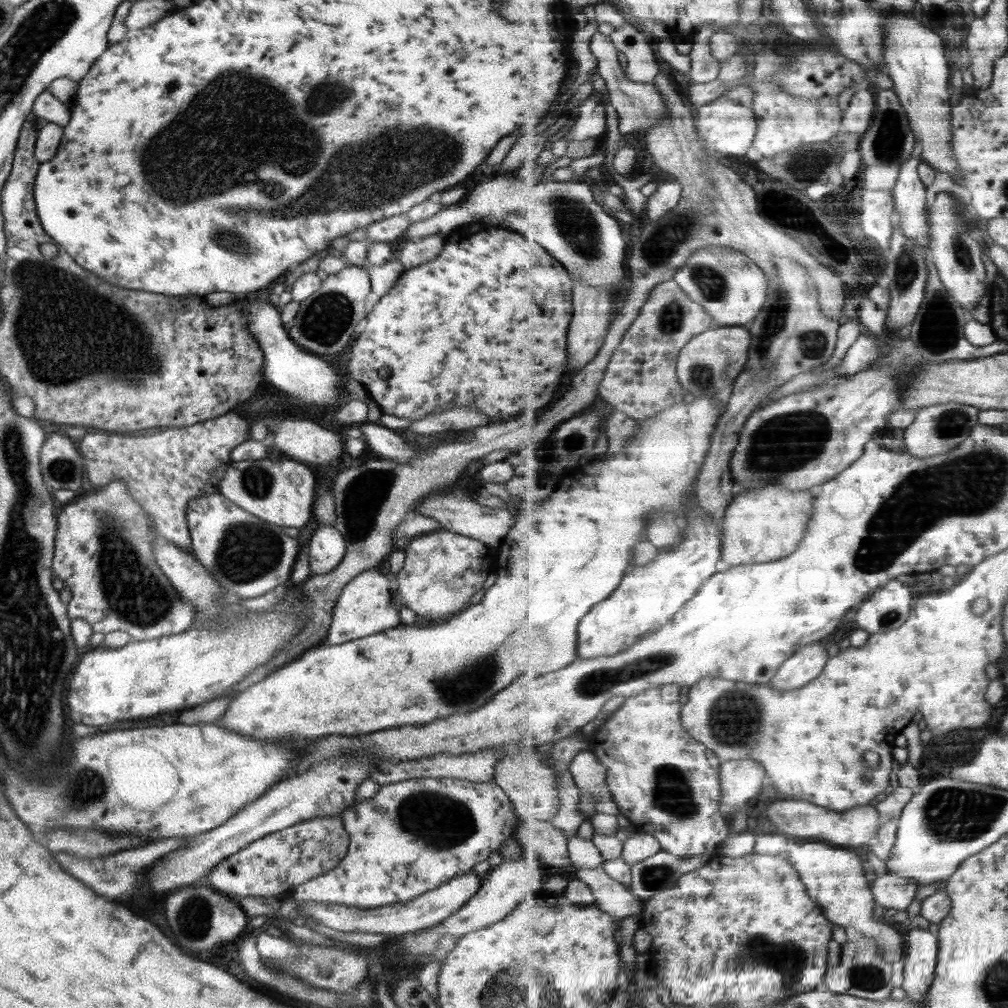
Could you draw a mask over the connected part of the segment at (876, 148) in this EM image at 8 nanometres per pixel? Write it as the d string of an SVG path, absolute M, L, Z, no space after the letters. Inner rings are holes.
M895 89L879 90L876 92L876 98L876 112L872 126L867 135L862 136L863 141L858 145L862 152L862 160L867 165L884 164L884 162L904 165L914 156L916 150L916 136L912 130L908 111Z

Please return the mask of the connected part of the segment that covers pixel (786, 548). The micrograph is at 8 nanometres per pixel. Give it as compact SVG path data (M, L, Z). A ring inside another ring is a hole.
M770 484L766 488L742 490L722 518L723 554L718 573L744 564L762 564L794 554L806 537L808 522L814 514L814 496L806 490L794 492L784 486Z

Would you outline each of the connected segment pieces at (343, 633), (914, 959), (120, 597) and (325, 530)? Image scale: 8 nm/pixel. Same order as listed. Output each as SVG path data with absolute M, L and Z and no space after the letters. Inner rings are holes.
M376 568L358 574L341 590L333 609L332 622L326 635L326 644L344 644L348 640L364 638L400 624L400 599L394 584Z
M912 927L908 945L904 967L906 981L902 989L911 1000L926 1003L926 997L937 977L941 939L932 930Z
M114 480L104 490L64 505L56 519L58 530L54 540L52 570L54 578L63 580L72 593L72 599L67 604L67 616L70 619L80 618L88 622L94 632L102 634L124 630L136 641L180 634L198 623L195 606L178 595L157 566L151 550L153 529L150 520L140 504L130 496L122 480Z
M320 526L308 542L308 554L312 574L328 574L345 556L344 537L335 526Z

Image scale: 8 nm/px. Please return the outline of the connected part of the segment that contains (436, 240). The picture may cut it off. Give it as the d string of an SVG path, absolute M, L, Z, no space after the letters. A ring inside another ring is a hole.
M428 235L418 240L407 241L400 250L400 264L404 266L404 270L416 268L424 262L434 260L442 252L446 244L446 235Z

